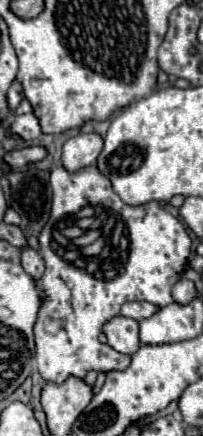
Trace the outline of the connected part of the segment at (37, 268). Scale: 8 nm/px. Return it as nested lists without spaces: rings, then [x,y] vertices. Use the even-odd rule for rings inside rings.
[[[25,247],[25,249],[21,251],[21,265],[23,265],[23,269],[25,269],[35,281],[39,281],[41,275],[43,275],[43,271],[45,271],[45,263],[43,263],[41,253],[35,251],[35,249],[31,249],[31,247]]]

